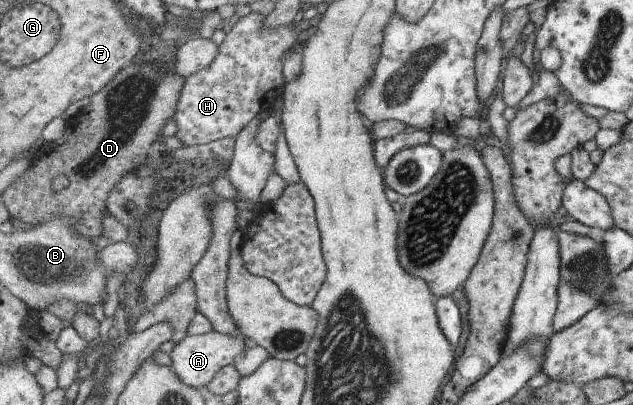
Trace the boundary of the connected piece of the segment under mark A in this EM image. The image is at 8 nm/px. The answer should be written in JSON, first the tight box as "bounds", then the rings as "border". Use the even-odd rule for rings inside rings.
{"bounds":[171,329,251,389],"border":[[[215,329],[206,335],[187,337],[180,342],[171,354],[175,372],[189,385],[196,389],[209,387],[217,373],[229,365],[235,365],[244,358],[251,345],[241,335],[225,334]]]}

